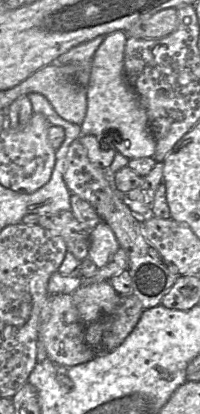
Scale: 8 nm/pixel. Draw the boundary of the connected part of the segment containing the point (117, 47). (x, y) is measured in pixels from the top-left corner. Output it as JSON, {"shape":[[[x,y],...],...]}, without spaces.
{"shape":[[[115,31],[105,36],[104,41],[96,50],[91,60],[91,74],[87,86],[87,112],[81,124],[82,135],[93,135],[99,140],[103,133],[108,130],[119,132],[120,140],[112,138],[112,143],[117,141],[116,150],[129,160],[153,157],[156,151],[156,141],[149,126],[144,103],[140,95],[130,86],[124,73],[124,52],[128,39],[124,31]]]}

